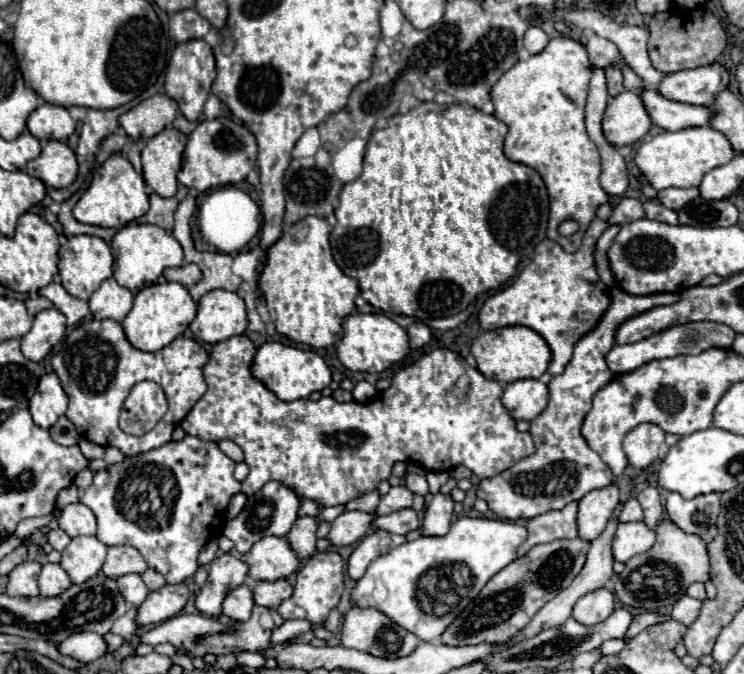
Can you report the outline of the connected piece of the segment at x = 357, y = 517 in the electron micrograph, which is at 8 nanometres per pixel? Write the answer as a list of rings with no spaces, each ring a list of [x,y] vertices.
[[[346,510],[332,522],[328,538],[334,546],[350,546],[366,536],[372,520],[374,514],[360,510]]]

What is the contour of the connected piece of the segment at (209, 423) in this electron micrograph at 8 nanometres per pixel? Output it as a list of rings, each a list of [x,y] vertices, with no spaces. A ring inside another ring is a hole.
[[[232,336],[214,344],[210,360],[204,366],[208,392],[180,424],[186,434],[198,436],[200,440],[218,442],[228,438],[242,448],[244,462],[250,466],[250,474],[242,482],[242,492],[246,496],[256,494],[268,480],[278,480],[294,488],[302,498],[316,500],[322,506],[336,506],[350,502],[362,492],[378,488],[382,480],[390,478],[392,466],[400,460],[416,462],[426,470],[446,472],[456,466],[466,466],[484,480],[508,470],[536,450],[532,436],[516,428],[516,420],[500,402],[502,386],[496,380],[484,378],[458,352],[448,348],[436,348],[414,364],[402,368],[392,378],[390,388],[368,404],[354,400],[340,404],[332,396],[316,402],[282,402],[250,374],[254,352],[256,348],[246,336]]]

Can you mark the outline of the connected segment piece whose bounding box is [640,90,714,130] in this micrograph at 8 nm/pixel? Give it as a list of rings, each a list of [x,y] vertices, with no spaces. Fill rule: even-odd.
[[[656,90],[640,92],[644,106],[652,118],[652,122],[664,130],[684,130],[694,126],[708,126],[714,110],[706,106],[692,106],[682,102],[672,102],[660,96]]]

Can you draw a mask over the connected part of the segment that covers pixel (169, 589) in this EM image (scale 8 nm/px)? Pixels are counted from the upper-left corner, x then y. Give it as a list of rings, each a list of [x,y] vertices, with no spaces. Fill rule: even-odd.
[[[184,582],[180,584],[166,584],[160,590],[154,590],[148,594],[148,598],[138,606],[136,614],[136,624],[146,626],[146,624],[158,624],[164,622],[176,614],[182,612],[190,598],[190,590]]]

